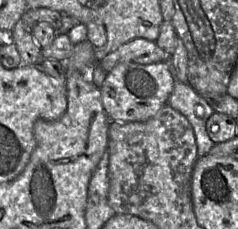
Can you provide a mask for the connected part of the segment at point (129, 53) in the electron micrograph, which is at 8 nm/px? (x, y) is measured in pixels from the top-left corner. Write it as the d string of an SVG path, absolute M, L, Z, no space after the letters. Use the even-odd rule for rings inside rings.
M136 38L106 55L98 64L109 72L114 66L123 62L150 64L169 59L169 55L156 44L156 41Z

